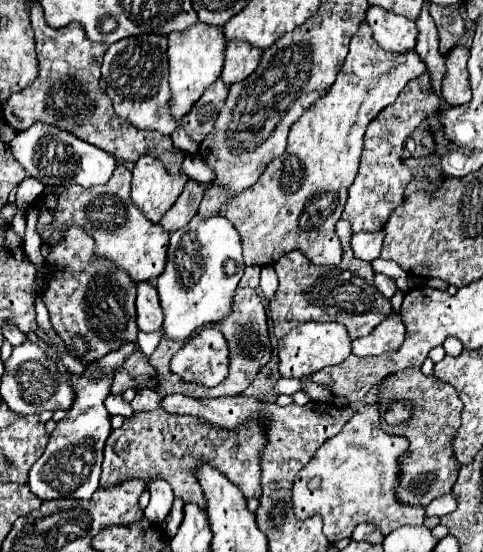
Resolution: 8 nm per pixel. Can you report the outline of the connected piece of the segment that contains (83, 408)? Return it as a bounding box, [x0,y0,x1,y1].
[28,344,134,500]

